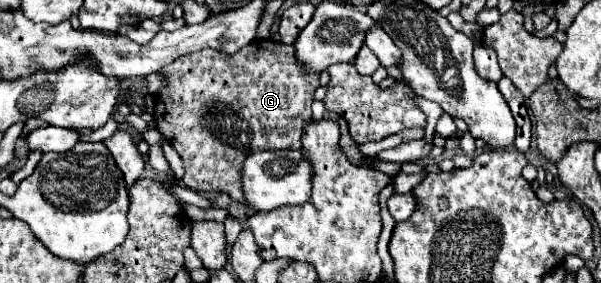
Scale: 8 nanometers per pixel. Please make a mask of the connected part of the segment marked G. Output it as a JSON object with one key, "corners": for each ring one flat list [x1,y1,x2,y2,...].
{"corners":[[254,40,236,54,222,54,218,50,200,50,198,54,186,54,164,66,160,72,168,76,168,86,156,96,154,122,164,138,178,150,184,162,184,186,198,192,228,192,232,200,246,204,238,174,248,154,262,150,300,148,304,122,312,116,312,102,316,88,320,86,320,74,306,74,294,58,294,46,274,40]]}

